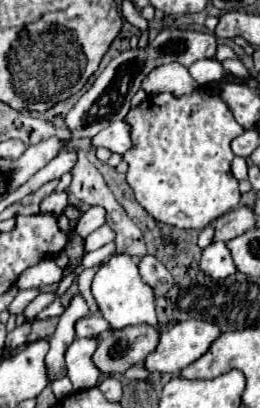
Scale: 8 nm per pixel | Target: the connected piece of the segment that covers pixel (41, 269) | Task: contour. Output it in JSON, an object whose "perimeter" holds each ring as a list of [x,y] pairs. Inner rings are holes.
{"perimeter":[[[45,256],[45,260],[29,266],[17,280],[17,286],[23,288],[43,288],[47,284],[59,282],[63,276],[63,270],[49,258]]]}

